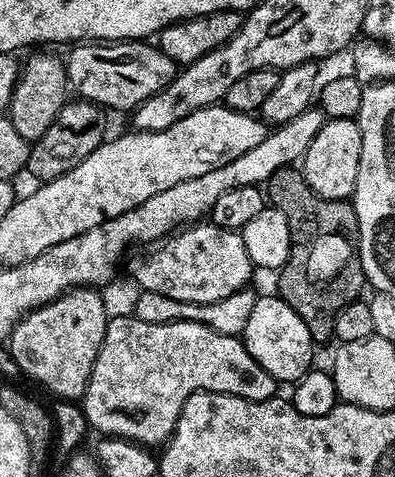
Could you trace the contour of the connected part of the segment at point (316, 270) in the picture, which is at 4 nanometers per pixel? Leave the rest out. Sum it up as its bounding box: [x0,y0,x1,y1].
[264,166,367,343]

